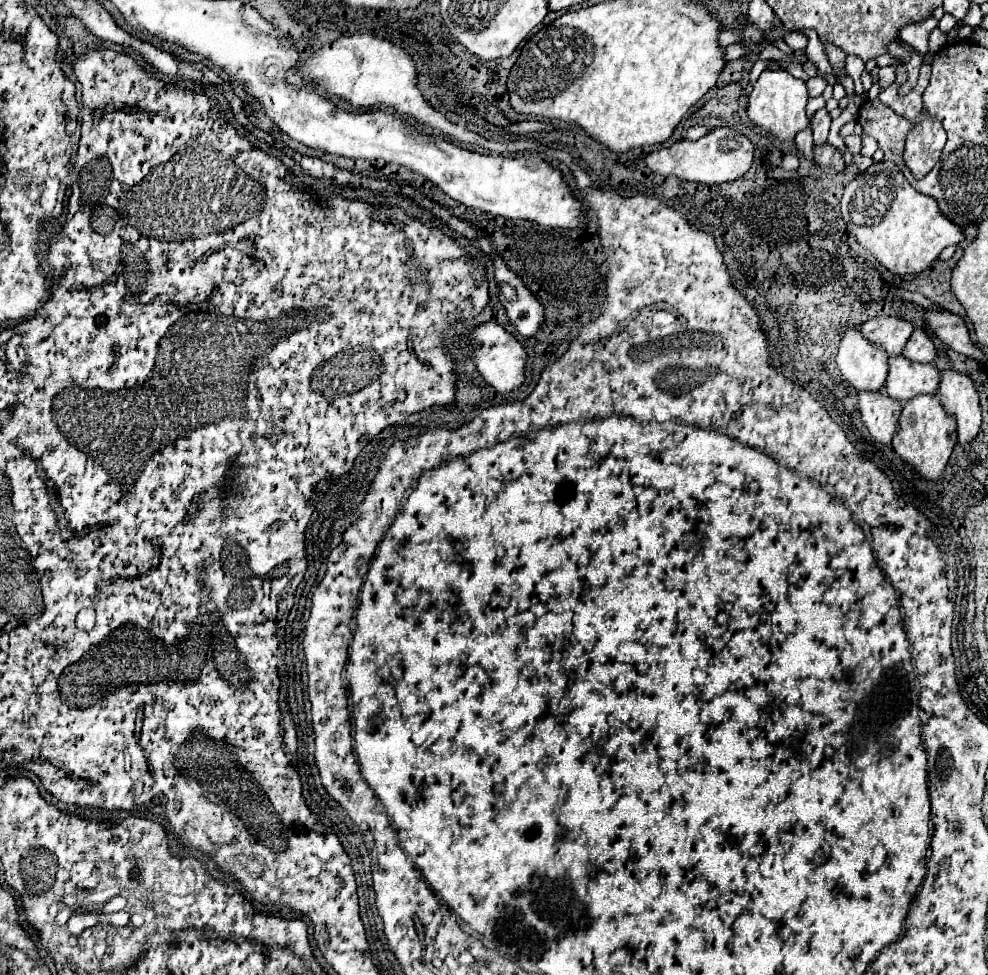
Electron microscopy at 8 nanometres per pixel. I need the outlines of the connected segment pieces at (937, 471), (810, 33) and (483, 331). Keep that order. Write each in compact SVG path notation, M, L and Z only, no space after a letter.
M920 394L908 400L900 412L896 434L892 438L894 452L912 464L920 476L926 480L938 480L948 464L952 448L956 444L956 420L944 410L938 394Z
M802 30L808 36L808 48L806 48L806 56L808 60L820 70L821 73L832 73L837 79L837 74L833 72L831 65L828 64L828 56L824 54L824 44L818 40L814 30Z
M496 322L480 324L478 328L472 330L472 336L476 338L474 364L478 366L478 372L484 376L484 380L496 392L502 392L502 394L510 392L514 388L520 388L526 380L526 376L524 376L524 368L526 368L526 350L524 350L524 346Z

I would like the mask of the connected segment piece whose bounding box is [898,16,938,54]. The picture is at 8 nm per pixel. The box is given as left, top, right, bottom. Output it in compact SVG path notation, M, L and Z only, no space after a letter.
M928 16L926 20L920 20L920 22L912 22L912 24L906 24L898 30L898 38L908 42L908 44L914 44L916 50L920 50L922 54L928 52L928 34L932 28L938 26L938 20Z

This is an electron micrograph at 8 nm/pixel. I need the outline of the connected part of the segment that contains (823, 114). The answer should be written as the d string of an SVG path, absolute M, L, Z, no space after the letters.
M826 108L818 110L812 118L812 132L814 132L814 144L824 144L828 138L828 130L830 130L832 118L828 114Z

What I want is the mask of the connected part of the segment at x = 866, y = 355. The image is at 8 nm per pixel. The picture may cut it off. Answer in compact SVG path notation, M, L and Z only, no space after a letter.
M846 328L840 346L836 364L844 378L856 390L878 390L884 386L888 376L888 354L880 344L866 340L860 328Z

